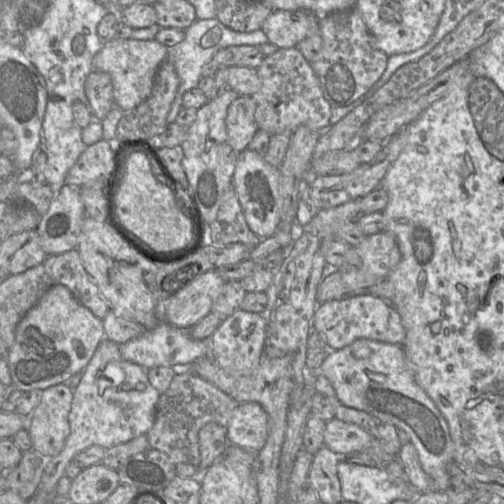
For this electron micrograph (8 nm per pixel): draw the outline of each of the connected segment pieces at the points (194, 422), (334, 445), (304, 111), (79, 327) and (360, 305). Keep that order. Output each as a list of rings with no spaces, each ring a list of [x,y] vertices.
[[[177,371],[168,389],[159,396],[155,423],[146,434],[150,447],[165,453],[173,464],[186,463],[198,467],[200,464],[199,431],[210,422],[227,428],[237,405],[238,403],[230,396],[192,371]]]
[[[336,418],[326,422],[324,445],[339,456],[362,452],[372,440],[369,433],[355,424]]]
[[[297,47],[278,48],[275,53],[264,58],[257,73],[261,87],[251,97],[256,104],[255,121],[258,129],[274,135],[294,132],[301,125],[316,131],[324,131],[330,126],[332,107],[322,93],[319,79],[312,69],[311,63],[305,59]]]
[[[54,285],[47,290],[16,327],[15,341],[7,357],[12,382],[22,391],[43,391],[56,384],[64,383],[71,376],[83,372],[105,338],[103,320],[83,306],[67,287]]]
[[[360,294],[318,304],[313,317],[313,330],[323,333],[331,351],[340,350],[358,339],[367,339],[402,346],[406,331],[396,309],[380,297]]]

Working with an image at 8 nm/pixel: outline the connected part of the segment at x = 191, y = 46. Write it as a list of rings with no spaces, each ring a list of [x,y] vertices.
[[[216,17],[213,19],[196,19],[194,23],[185,30],[185,38],[177,45],[169,48],[167,59],[169,59],[178,74],[179,87],[176,97],[171,105],[170,111],[167,115],[167,124],[175,122],[176,117],[182,106],[183,95],[190,89],[197,87],[200,78],[202,77],[201,71],[203,66],[209,62],[214,54],[222,48],[236,45],[250,45],[259,46],[268,43],[269,40],[263,30],[260,28],[253,32],[237,32],[222,24]]]

